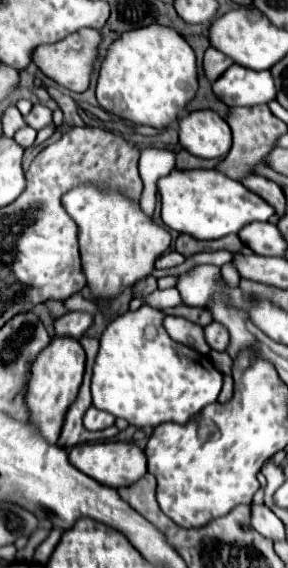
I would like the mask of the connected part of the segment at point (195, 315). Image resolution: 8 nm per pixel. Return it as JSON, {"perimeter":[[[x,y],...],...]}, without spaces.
{"perimeter":[[[178,305],[178,307],[174,307],[174,309],[168,309],[166,313],[168,313],[168,315],[180,315],[180,317],[184,317],[184,319],[190,319],[190,321],[202,325],[202,327],[206,327],[206,325],[212,321],[210,311],[204,309],[204,307],[186,307],[186,305]]]}

